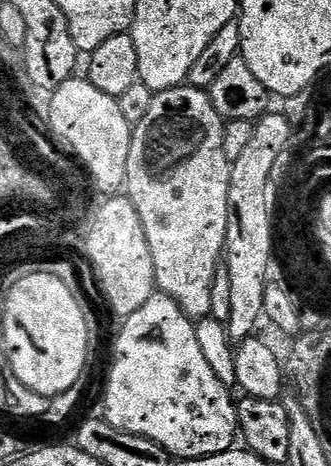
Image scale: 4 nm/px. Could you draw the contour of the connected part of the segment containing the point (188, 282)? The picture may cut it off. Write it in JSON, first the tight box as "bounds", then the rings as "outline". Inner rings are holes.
{"bounds":[124,84,231,320],"outline":[[[182,84],[170,90],[158,90],[151,100],[151,108],[147,116],[139,120],[139,124],[133,127],[131,136],[131,152],[127,152],[127,172],[125,173],[124,193],[131,204],[135,204],[135,212],[139,212],[139,220],[143,220],[143,232],[147,232],[147,244],[151,248],[151,260],[157,277],[156,289],[166,294],[188,318],[200,320],[211,315],[211,288],[219,267],[223,262],[223,255],[226,251],[225,241],[227,240],[227,228],[229,227],[229,168],[231,163],[227,160],[227,152],[223,152],[223,132],[225,122],[215,112],[208,93],[194,86]]]}

